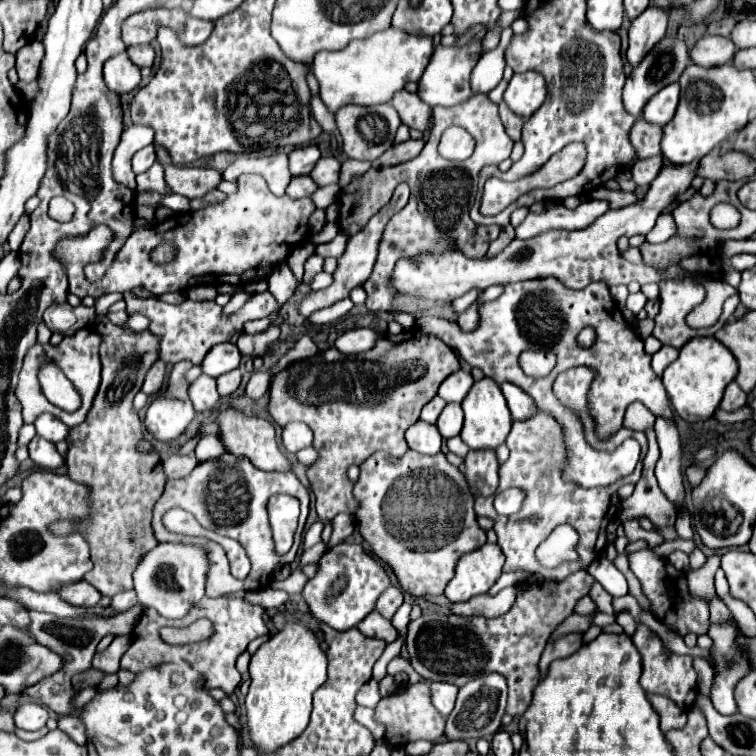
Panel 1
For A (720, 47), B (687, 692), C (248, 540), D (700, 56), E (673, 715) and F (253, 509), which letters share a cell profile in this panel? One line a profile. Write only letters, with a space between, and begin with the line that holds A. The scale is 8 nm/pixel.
A D
B
C F
E

